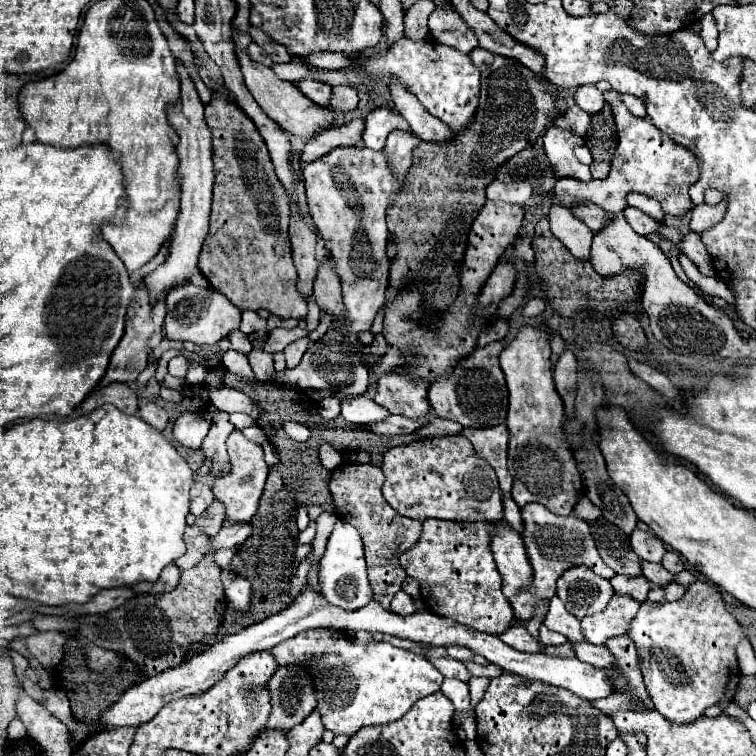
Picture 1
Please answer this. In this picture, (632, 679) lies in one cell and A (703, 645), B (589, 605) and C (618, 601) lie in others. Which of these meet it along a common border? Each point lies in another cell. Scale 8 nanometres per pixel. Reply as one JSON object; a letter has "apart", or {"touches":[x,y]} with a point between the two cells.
{"A":{"touches":[640,670]},"B":"apart","C":{"touches":[615,636]}}

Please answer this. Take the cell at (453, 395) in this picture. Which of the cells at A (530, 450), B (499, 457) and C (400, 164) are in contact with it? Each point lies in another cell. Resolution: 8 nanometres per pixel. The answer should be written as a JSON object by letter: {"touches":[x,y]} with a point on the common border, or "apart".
{"A":{"touches":[500,365]},"B":{"touches":[484,427]},"C":"apart"}

